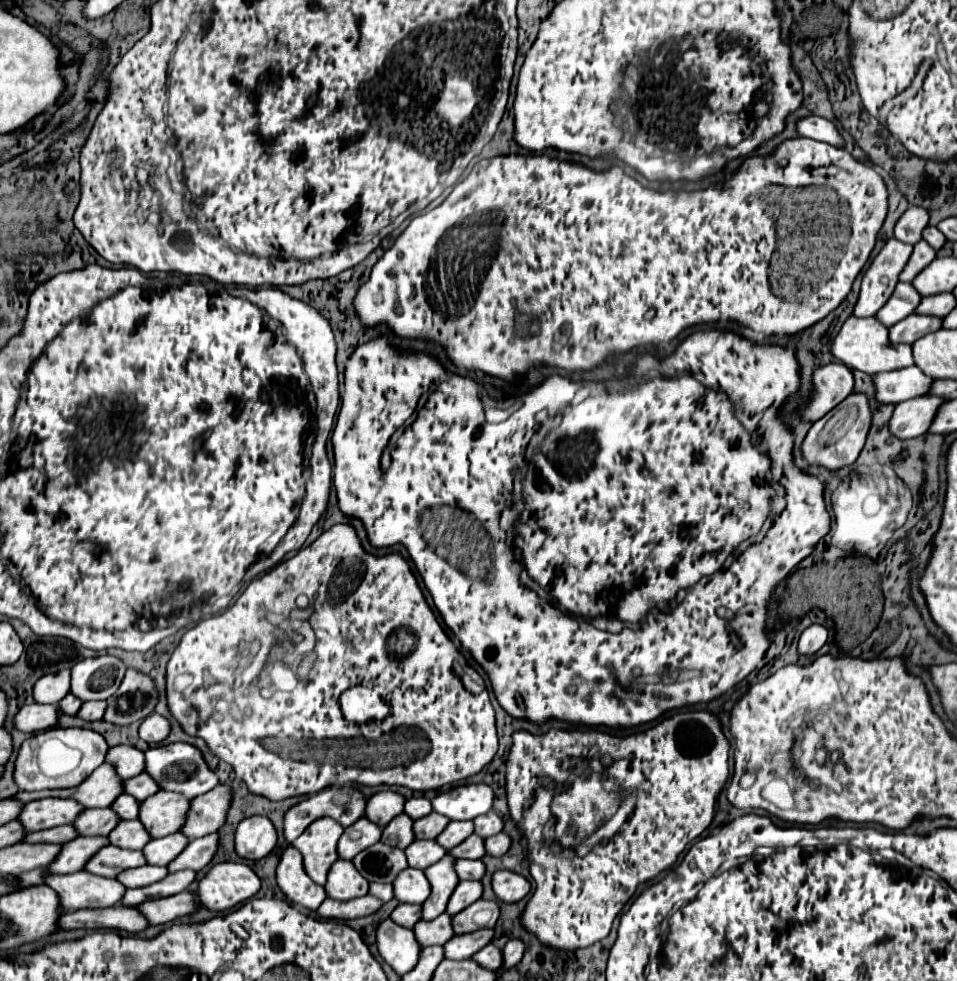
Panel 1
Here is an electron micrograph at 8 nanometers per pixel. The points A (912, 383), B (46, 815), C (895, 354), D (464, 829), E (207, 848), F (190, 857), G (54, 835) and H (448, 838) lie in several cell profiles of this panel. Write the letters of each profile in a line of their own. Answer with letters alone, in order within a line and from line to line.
A
B
C
D H
E F
G

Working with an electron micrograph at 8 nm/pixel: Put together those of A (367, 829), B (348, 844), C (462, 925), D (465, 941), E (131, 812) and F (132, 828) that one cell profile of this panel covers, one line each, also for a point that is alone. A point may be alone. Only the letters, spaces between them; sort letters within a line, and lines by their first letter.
A B
C
D
E
F

